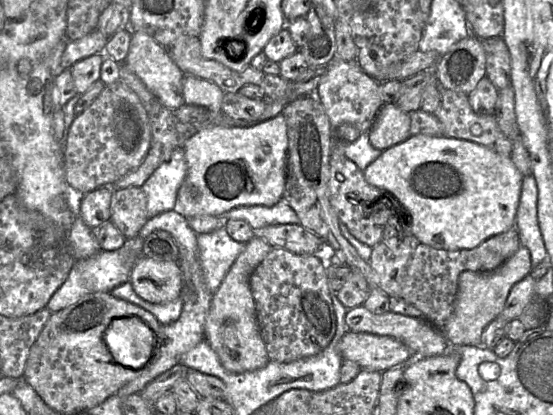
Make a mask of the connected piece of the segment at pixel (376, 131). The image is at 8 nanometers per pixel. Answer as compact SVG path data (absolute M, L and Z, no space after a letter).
M395 102L384 103L368 131L370 143L377 149L386 150L411 136L410 125L409 113Z

